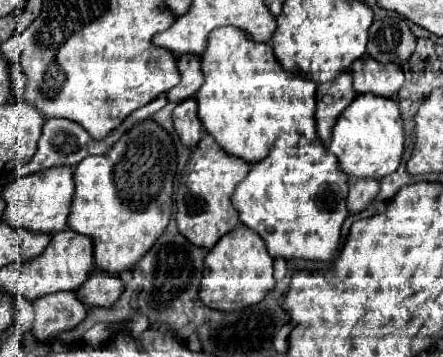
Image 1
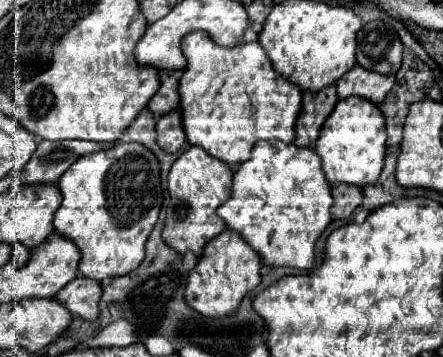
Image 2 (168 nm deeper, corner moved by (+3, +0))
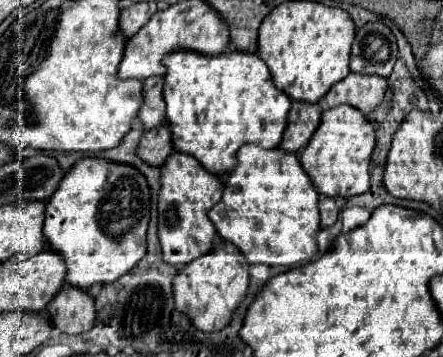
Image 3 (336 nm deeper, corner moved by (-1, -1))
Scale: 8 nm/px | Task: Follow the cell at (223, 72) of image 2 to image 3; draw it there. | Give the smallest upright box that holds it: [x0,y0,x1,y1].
[164,51,290,175]

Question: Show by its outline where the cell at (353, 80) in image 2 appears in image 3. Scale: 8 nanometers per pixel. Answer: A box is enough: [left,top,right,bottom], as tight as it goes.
[324,73,388,115]

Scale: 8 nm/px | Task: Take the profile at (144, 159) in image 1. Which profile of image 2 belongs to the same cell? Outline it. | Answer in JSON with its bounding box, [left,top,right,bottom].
[54,142,164,282]

